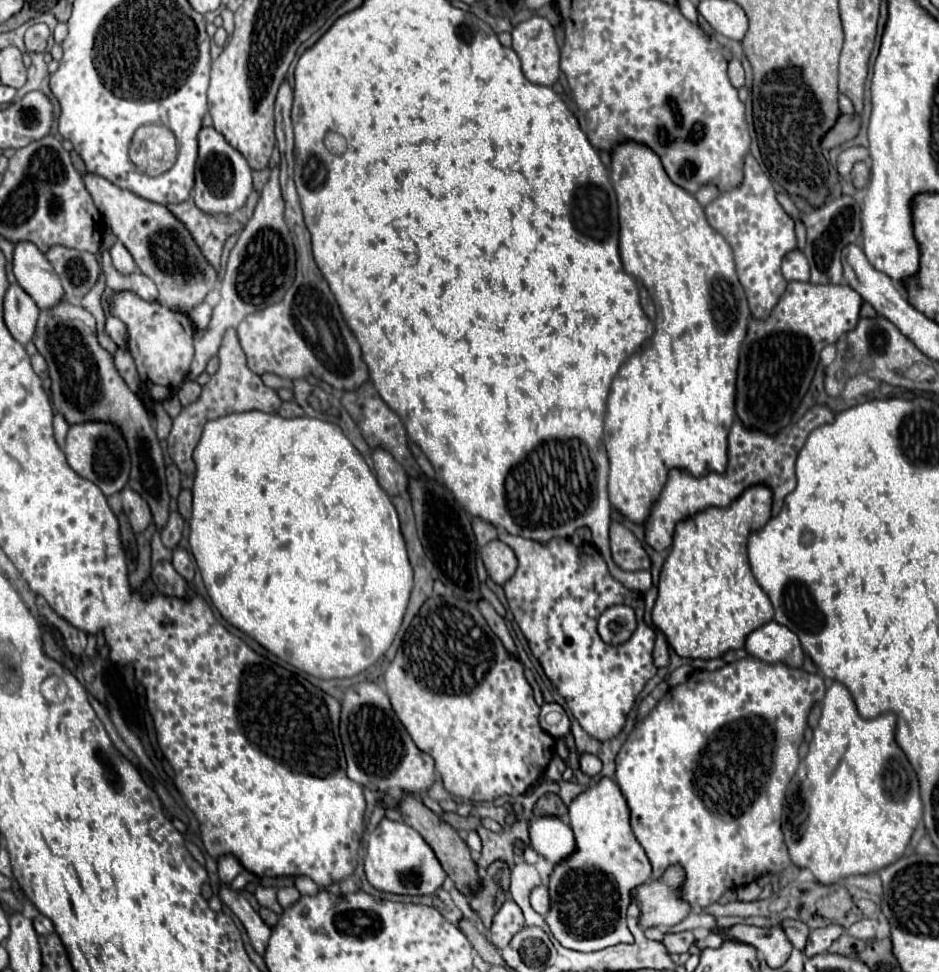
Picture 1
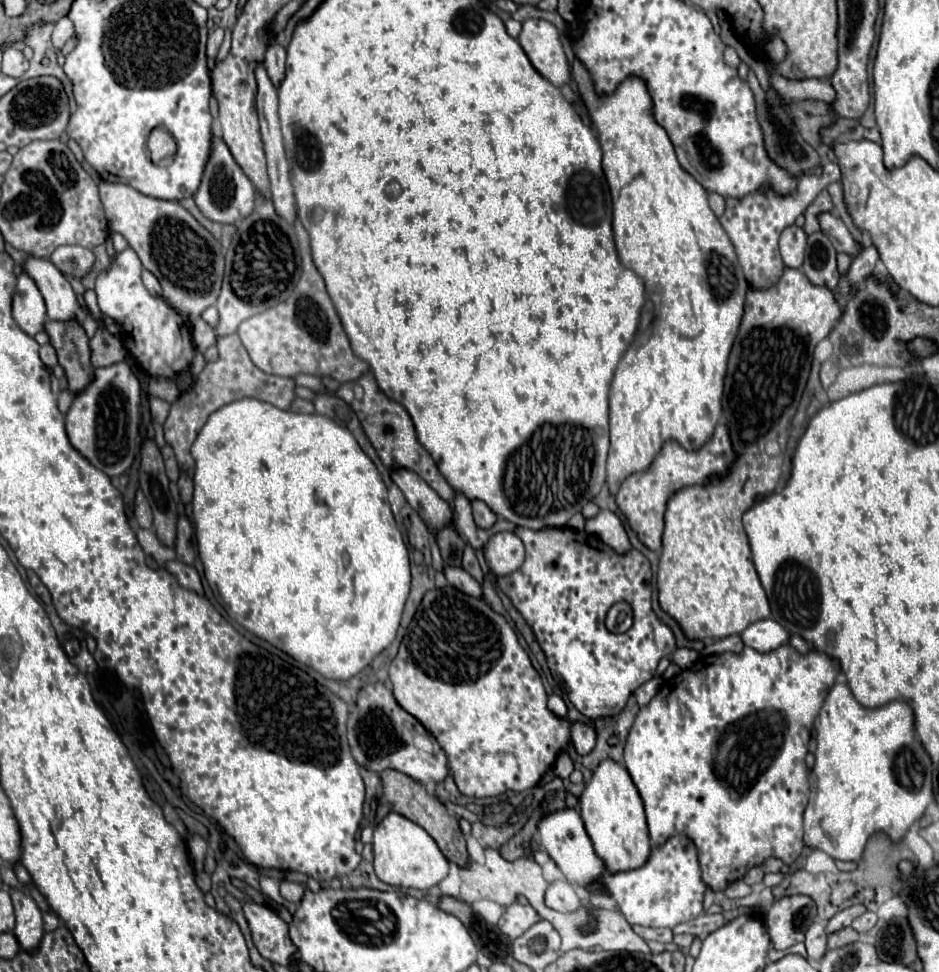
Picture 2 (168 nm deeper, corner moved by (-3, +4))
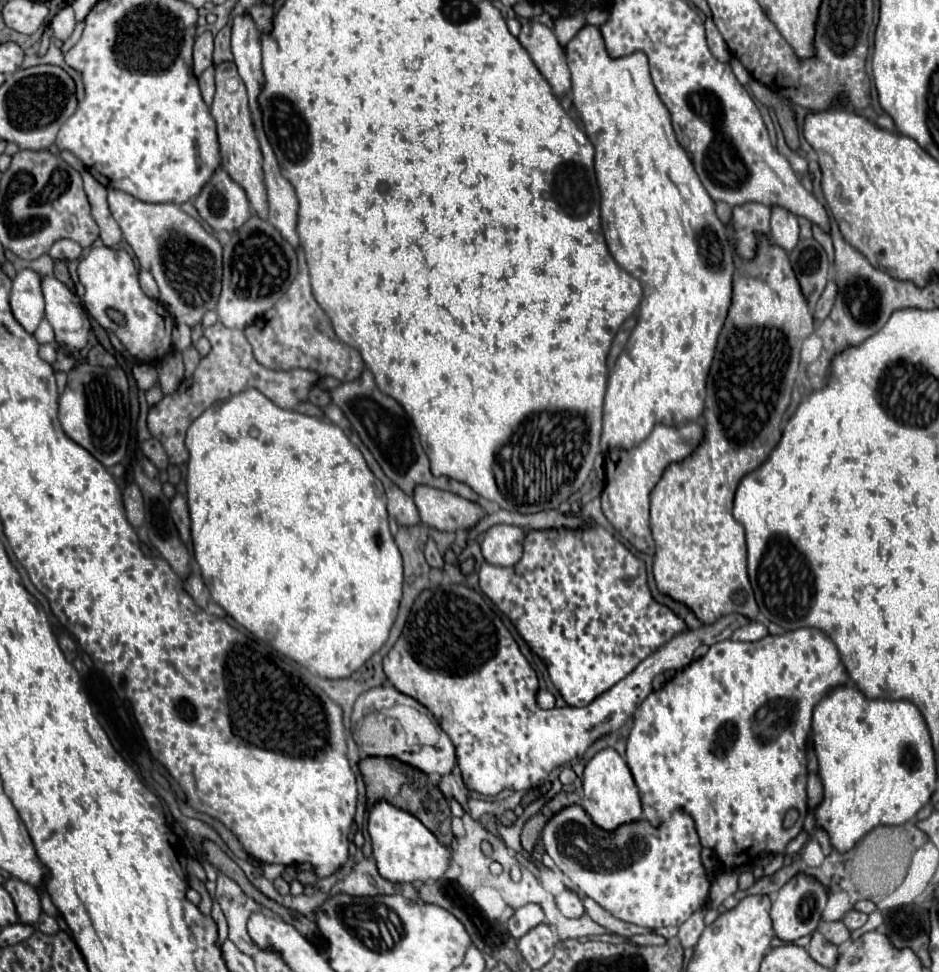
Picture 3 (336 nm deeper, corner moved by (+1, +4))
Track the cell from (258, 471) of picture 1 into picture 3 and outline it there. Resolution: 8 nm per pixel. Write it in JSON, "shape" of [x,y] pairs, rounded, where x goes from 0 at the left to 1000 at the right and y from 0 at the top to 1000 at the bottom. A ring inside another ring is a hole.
{"shape":[[[264,400],[264,402],[258,402],[245,410],[239,410],[236,415],[228,415],[226,419],[222,419],[200,441],[198,445],[198,460],[202,464],[202,472],[200,472],[200,489],[198,489],[198,501],[200,501],[200,507],[198,507],[198,513],[200,513],[202,540],[203,540],[203,557],[206,561],[206,571],[211,581],[213,581],[213,587],[215,587],[215,596],[219,598],[224,610],[226,610],[226,616],[253,641],[258,643],[260,647],[264,647],[266,651],[271,651],[275,657],[288,662],[296,672],[305,674],[307,678],[319,682],[322,686],[330,688],[330,692],[339,694],[339,697],[347,697],[347,699],[366,699],[366,697],[373,697],[377,690],[381,690],[413,657],[413,651],[420,643],[420,637],[422,637],[422,631],[424,631],[424,622],[426,622],[426,616],[428,616],[428,598],[430,598],[430,592],[428,592],[428,573],[426,573],[426,567],[420,559],[420,552],[413,544],[413,528],[411,528],[411,509],[409,509],[409,501],[405,497],[405,493],[392,483],[383,462],[366,448],[366,443],[347,433],[347,431],[339,431],[339,429],[330,429],[330,427],[322,427],[317,423],[307,423],[307,421],[298,421],[294,419],[288,410],[283,410],[277,402],[273,400]]]}

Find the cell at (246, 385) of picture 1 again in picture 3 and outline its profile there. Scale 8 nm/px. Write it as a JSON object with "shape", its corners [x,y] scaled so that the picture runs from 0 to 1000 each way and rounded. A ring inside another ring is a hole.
{"shape":[[[230,332],[226,336],[217,338],[217,347],[224,351],[226,361],[215,367],[213,376],[204,384],[202,390],[196,390],[187,404],[177,406],[168,417],[160,421],[158,427],[158,441],[160,445],[175,458],[181,476],[194,478],[200,474],[200,464],[196,460],[196,450],[204,433],[209,433],[226,415],[243,410],[251,404],[258,404],[260,400],[275,400],[279,406],[283,406],[290,415],[294,415],[300,421],[313,421],[317,415],[326,413],[328,402],[332,396],[339,394],[339,386],[324,380],[311,380],[311,382],[290,382],[279,378],[271,365],[268,357],[262,351],[260,343],[253,338],[243,338],[236,332]]]}

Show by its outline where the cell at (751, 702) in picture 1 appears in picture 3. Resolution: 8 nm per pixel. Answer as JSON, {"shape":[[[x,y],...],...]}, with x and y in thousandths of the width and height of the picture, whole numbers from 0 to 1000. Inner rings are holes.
{"shape":[[[848,647],[843,651],[835,651],[829,655],[818,653],[803,662],[788,662],[788,659],[780,659],[780,657],[760,662],[750,676],[745,676],[743,680],[737,680],[737,684],[733,684],[720,697],[716,697],[703,711],[694,711],[675,734],[675,746],[669,756],[669,764],[667,764],[667,785],[673,793],[677,810],[682,814],[686,843],[690,843],[692,849],[701,851],[711,838],[716,838],[720,834],[733,836],[741,847],[741,855],[743,855],[748,871],[758,873],[765,880],[765,884],[771,888],[773,896],[782,896],[792,890],[801,890],[809,878],[822,878],[822,880],[833,878],[835,871],[843,863],[848,863],[850,857],[854,855],[854,847],[856,847],[856,841],[860,834],[860,828],[858,828],[860,799],[858,760],[860,760],[863,746],[865,746],[865,729],[873,723],[873,719],[882,713],[882,709],[899,705],[901,699],[903,699],[903,694],[895,680],[890,664],[873,647]],[[839,832],[850,832],[852,841],[841,853],[835,853],[833,845],[835,845],[835,838]]]}

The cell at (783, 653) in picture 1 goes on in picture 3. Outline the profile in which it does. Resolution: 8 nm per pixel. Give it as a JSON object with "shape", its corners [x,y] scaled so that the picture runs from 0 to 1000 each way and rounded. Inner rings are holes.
{"shape":[[[799,639],[792,645],[786,645],[780,653],[782,659],[809,659],[818,653],[818,645],[809,639]]]}

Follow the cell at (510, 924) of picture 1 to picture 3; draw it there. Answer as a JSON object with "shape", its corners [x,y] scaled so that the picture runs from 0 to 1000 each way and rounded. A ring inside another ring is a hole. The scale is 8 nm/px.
{"shape":[[[558,931],[547,937],[547,941],[541,945],[539,954],[547,966],[554,966],[558,960],[562,960],[567,954],[575,952],[579,948],[579,939],[573,931]]]}

